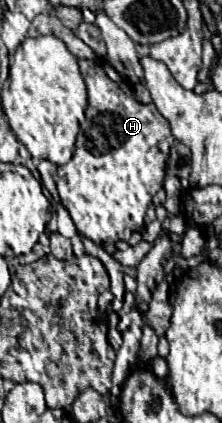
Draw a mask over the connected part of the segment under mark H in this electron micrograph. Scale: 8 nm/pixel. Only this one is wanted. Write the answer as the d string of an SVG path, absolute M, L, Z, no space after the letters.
M98 58L78 60L82 78L88 86L88 108L86 120L90 122L88 132L82 132L76 140L76 152L72 160L58 166L56 186L62 198L62 206L70 212L78 232L96 244L114 244L118 240L130 240L132 232L144 228L144 214L152 204L152 196L164 184L164 166L174 143L168 120L156 110L154 104L142 104L134 98L132 88L126 82L116 82L104 70L106 64Z

